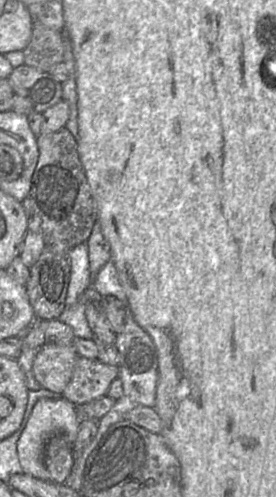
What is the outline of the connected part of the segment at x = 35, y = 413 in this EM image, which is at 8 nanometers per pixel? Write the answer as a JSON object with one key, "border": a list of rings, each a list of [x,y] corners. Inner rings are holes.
{"border":[[[62,396],[57,399],[51,399],[51,398],[39,399],[35,404],[35,406],[33,407],[26,428],[24,429],[17,443],[17,453],[23,473],[29,474],[41,480],[51,481],[50,473],[48,472],[44,464],[44,452],[48,440],[55,435],[63,436],[69,444],[73,445],[73,456],[74,456],[74,445],[78,436],[78,428],[79,428],[79,420],[76,414],[76,405],[72,404]]]}

